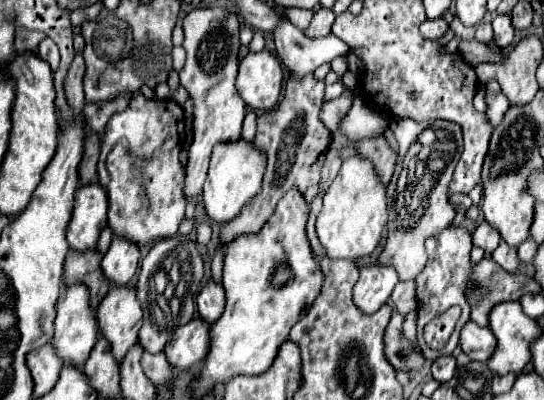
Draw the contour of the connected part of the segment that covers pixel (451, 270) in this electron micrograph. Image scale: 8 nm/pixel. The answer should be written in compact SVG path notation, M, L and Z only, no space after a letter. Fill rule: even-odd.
M450 226L444 232L440 232L438 236L432 236L426 240L426 252L428 252L428 262L426 268L416 276L416 286L418 286L418 338L420 338L420 346L422 346L422 354L430 360L442 356L452 354L452 350L458 346L458 336L462 326L470 320L470 306L466 300L466 282L470 276L470 250L472 250L472 238L470 232L460 228L460 226ZM450 306L460 306L462 308L462 316L456 322L456 328L450 336L450 340L446 342L446 346L440 352L432 352L432 348L424 342L422 332L424 326L434 320L438 314L446 312Z

